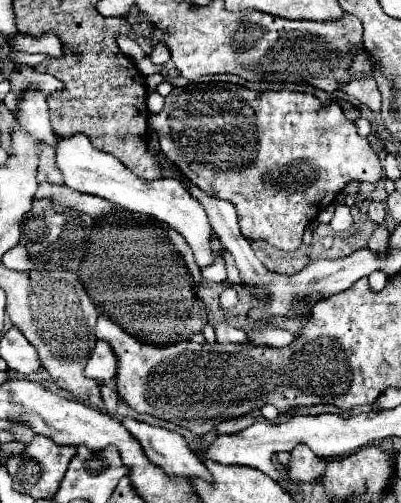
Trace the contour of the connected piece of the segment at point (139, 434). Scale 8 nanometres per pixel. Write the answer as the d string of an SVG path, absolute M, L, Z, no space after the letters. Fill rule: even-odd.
M124 417L120 421L142 445L148 457L164 467L166 473L182 475L182 477L202 477L210 479L208 469L200 463L196 453L188 447L186 439L170 429L154 427L132 417Z

